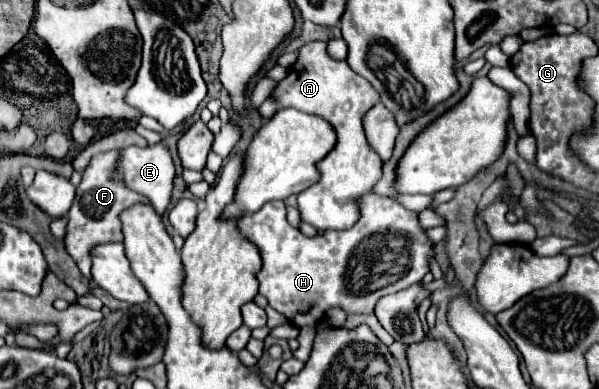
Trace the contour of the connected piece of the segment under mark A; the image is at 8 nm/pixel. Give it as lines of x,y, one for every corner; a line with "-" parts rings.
310,40
300,46
298,60
288,70
288,76
272,90
270,98
278,104
278,108
296,108
300,112
320,116
336,130
336,146
316,164
320,180
298,194
298,208
302,220
312,224
316,230
346,230
358,220
358,196
370,192
382,174
382,160
368,144
364,132
364,116
380,100
380,96
366,78
358,76
348,66
348,62
332,60
326,48
328,44
320,40

